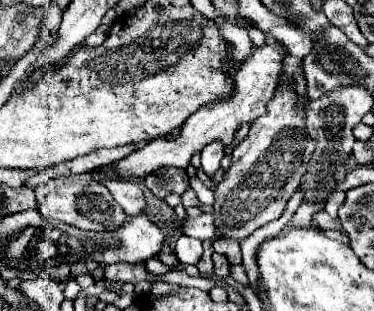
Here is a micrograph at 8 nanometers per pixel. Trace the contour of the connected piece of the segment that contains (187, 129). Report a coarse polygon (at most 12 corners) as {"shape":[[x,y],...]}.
{"shape":[[267,44],[233,76],[233,98],[199,108],[175,140],[149,140],[95,182],[185,170],[207,144],[231,146],[275,94],[287,52]]}

